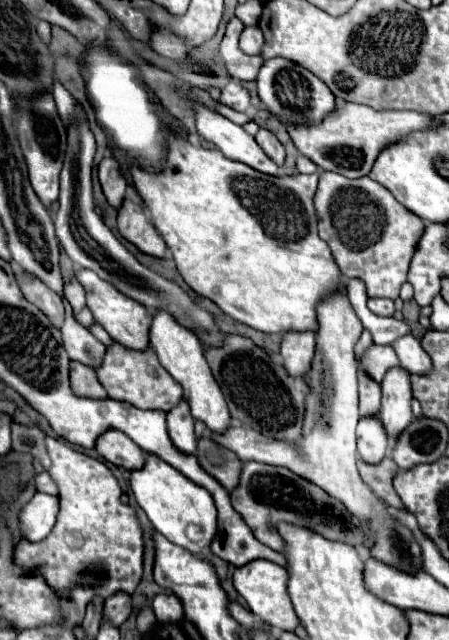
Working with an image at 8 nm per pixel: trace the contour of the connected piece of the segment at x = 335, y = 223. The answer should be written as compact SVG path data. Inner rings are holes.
M322 172L314 198L318 234L326 244L330 244L342 276L362 280L370 298L382 296L396 300L400 286L408 276L412 244L418 244L424 234L424 222L410 210L402 208L384 186L368 176L350 180L342 174Z

